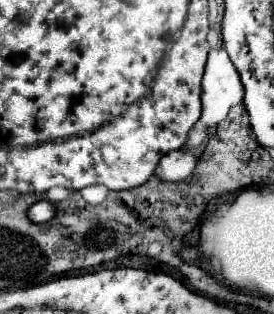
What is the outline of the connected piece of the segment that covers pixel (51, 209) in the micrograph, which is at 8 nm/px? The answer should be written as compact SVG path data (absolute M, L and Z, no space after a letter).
M41 200L41 202L33 204L27 214L29 214L29 218L33 218L33 222L41 224L41 222L49 222L55 216L55 212L57 212L55 204L51 204L47 200Z

